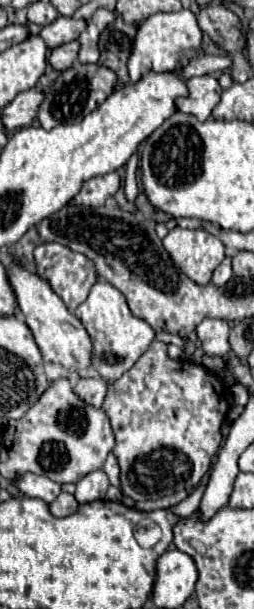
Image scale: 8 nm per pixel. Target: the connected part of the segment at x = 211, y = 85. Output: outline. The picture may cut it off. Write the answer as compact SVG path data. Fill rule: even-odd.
M203 75L203 77L191 77L185 81L189 93L187 97L177 97L175 99L175 111L181 111L185 115L193 115L199 121L205 121L213 107L219 103L221 97L221 87L213 75Z

